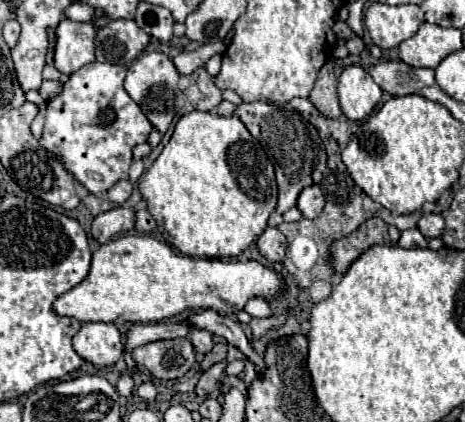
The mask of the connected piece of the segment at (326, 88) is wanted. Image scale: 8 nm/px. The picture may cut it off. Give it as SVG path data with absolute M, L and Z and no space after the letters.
M327 61L321 67L321 73L315 81L315 87L313 87L309 99L319 109L321 115L325 115L329 119L339 119L343 113L341 113L341 107L337 101L337 77L335 77L333 69L335 69L333 61Z

